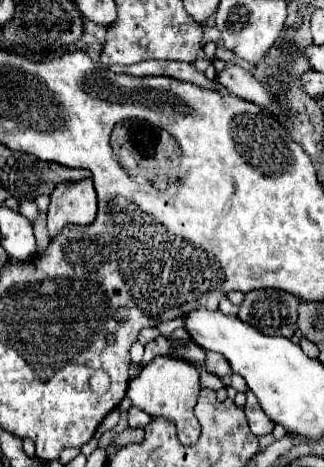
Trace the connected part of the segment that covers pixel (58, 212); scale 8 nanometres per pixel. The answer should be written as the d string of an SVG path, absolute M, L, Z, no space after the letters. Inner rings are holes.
M90 178L58 184L50 194L48 234L54 238L68 224L88 226L96 218L96 192Z

